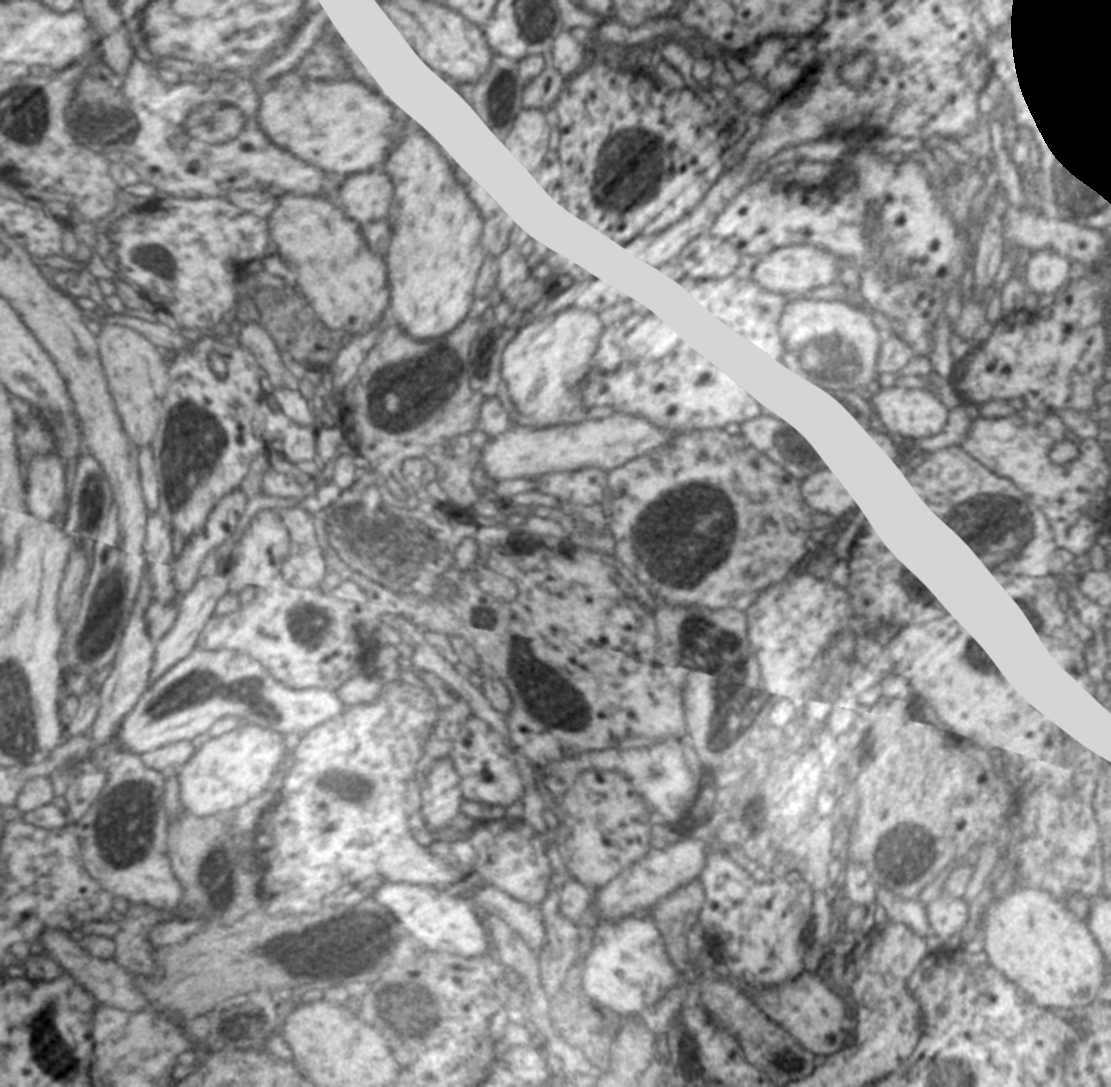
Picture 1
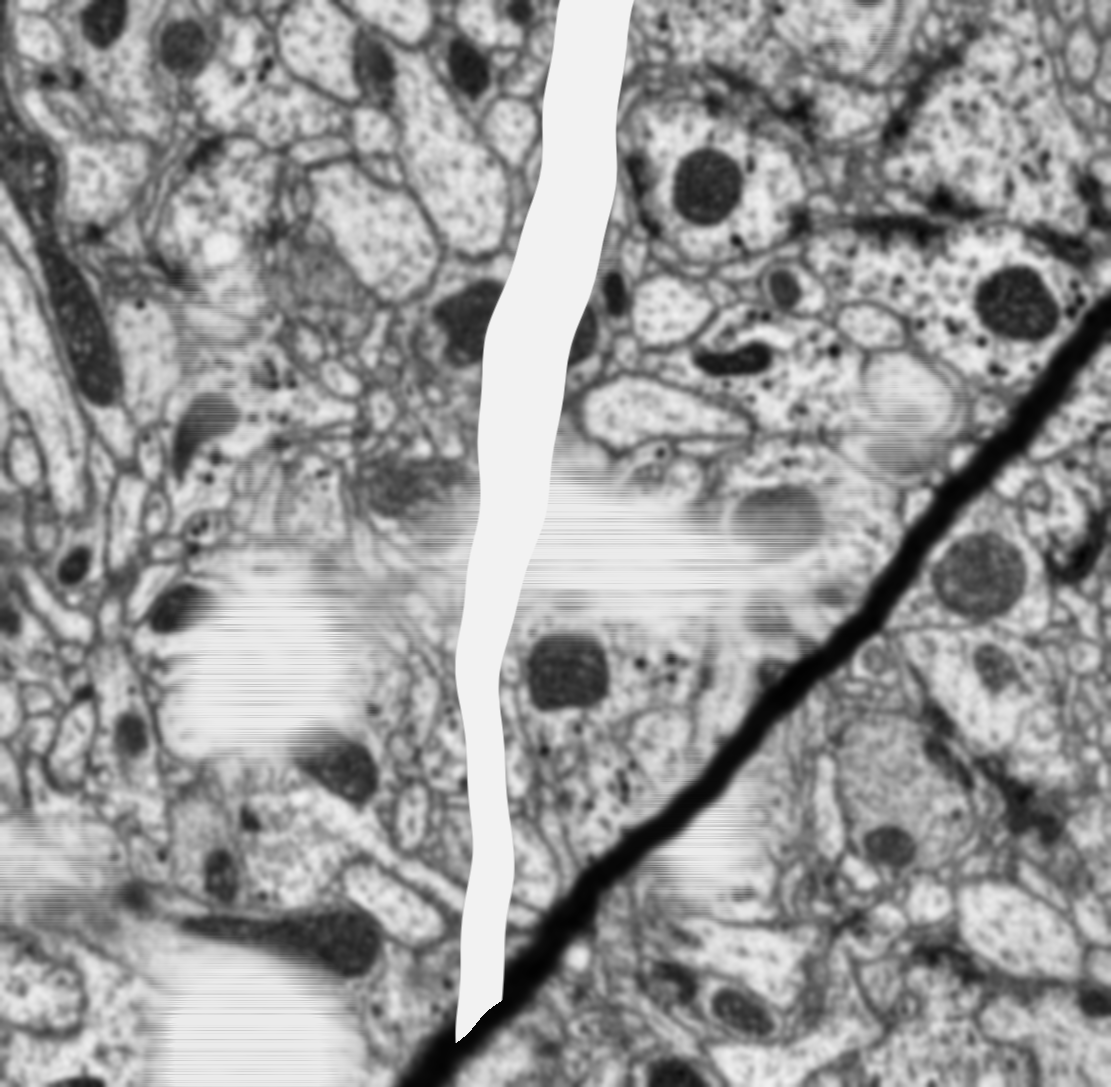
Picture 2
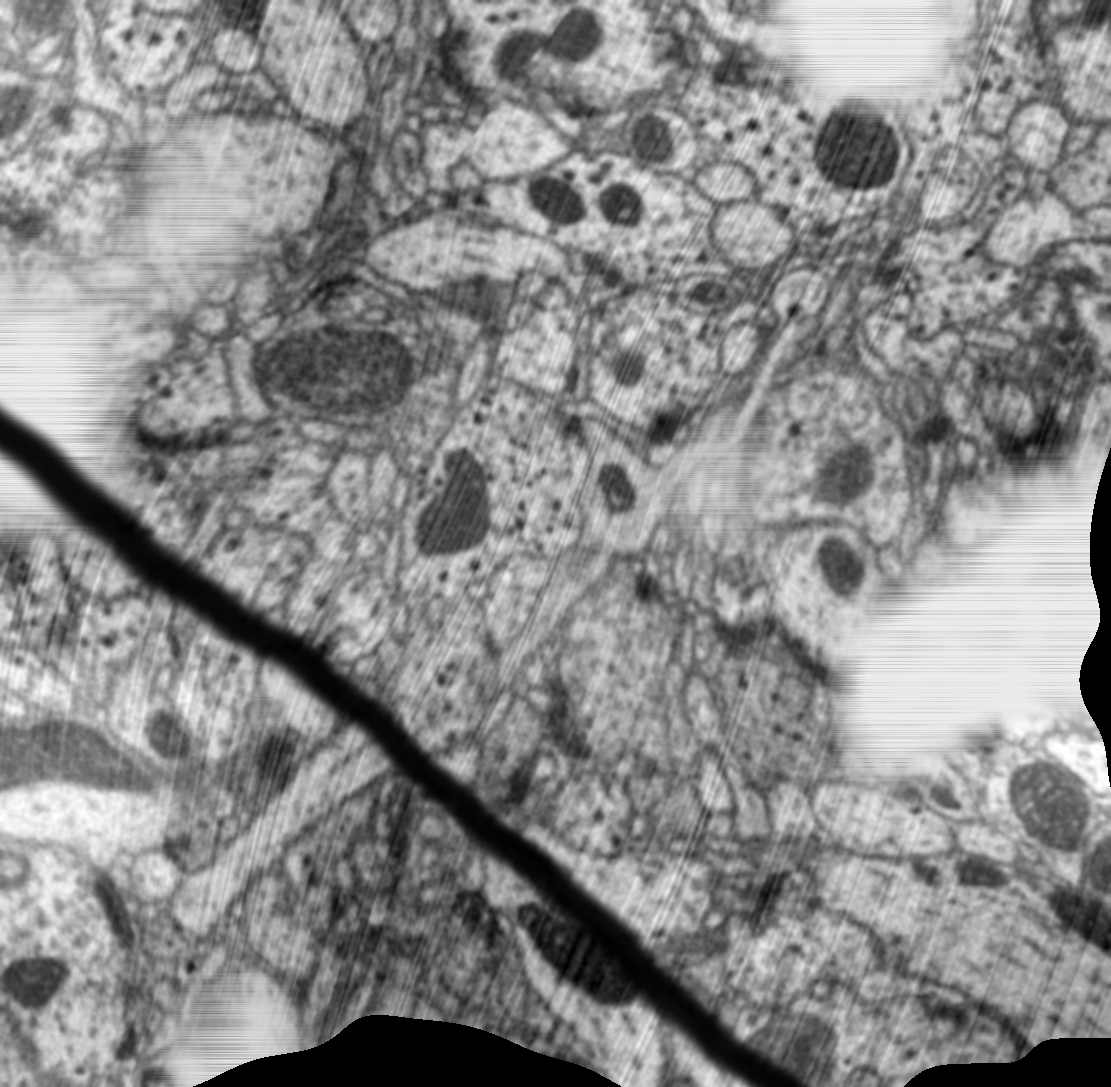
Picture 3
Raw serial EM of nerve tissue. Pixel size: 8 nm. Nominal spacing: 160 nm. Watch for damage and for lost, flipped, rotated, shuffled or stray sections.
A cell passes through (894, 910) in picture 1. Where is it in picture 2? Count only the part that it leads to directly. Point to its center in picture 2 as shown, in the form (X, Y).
(862, 875)

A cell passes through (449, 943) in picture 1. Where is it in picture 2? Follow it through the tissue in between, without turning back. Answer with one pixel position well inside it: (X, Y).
(403, 914)

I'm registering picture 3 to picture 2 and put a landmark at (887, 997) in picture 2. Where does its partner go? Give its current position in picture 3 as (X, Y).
(762, 911)

